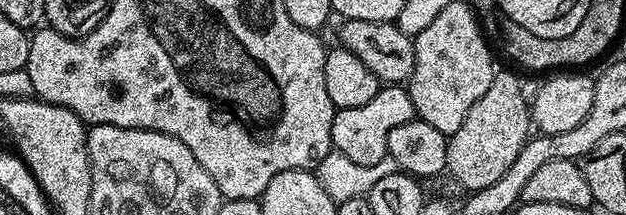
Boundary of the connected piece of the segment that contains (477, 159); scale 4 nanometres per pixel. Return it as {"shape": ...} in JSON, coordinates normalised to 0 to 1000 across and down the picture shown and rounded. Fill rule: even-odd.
{"shape":[[[816,330],[789,335],[776,437],[759,470],[738,586],[716,633],[712,800],[748,893],[762,893],[791,851],[816,777],[848,628],[842,433],[839,451],[829,349]]]}

